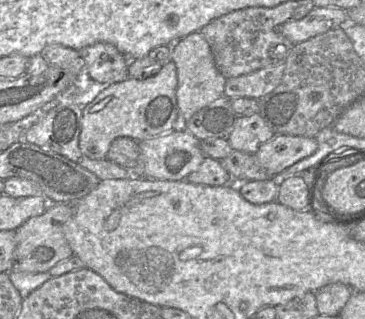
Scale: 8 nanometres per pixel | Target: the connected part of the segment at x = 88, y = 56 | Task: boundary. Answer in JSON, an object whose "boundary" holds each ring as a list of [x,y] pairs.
{"boundary":[[[97,42],[78,52],[91,80],[108,86],[129,77],[129,60],[113,44]]]}

